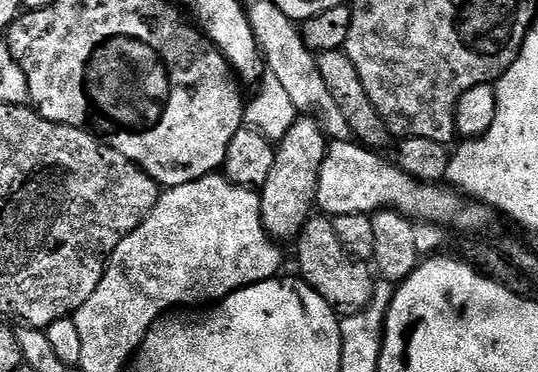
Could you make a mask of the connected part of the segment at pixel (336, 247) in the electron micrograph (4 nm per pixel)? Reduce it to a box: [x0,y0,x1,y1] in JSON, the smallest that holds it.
[296,214,376,317]

